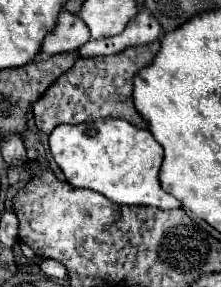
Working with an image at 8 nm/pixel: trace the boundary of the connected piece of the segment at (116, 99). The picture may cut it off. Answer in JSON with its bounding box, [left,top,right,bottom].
[32,42,160,134]

